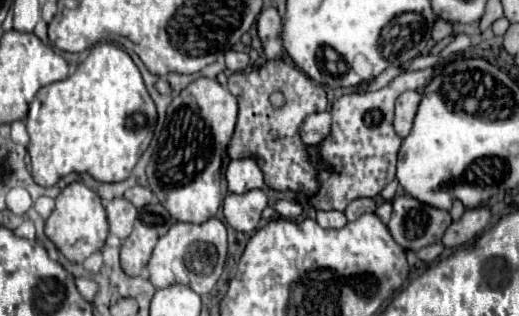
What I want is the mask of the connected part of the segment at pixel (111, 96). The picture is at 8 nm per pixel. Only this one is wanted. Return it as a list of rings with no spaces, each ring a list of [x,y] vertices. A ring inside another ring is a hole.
[[[97,44],[89,56],[77,66],[75,74],[53,82],[49,86],[43,86],[35,100],[29,106],[27,116],[27,132],[29,132],[29,144],[27,152],[31,156],[31,172],[33,180],[39,186],[53,186],[59,178],[77,172],[77,174],[89,174],[97,182],[123,182],[131,176],[137,160],[147,150],[155,124],[157,124],[157,110],[155,104],[143,84],[141,72],[131,60],[131,56],[121,50],[115,44]]]

